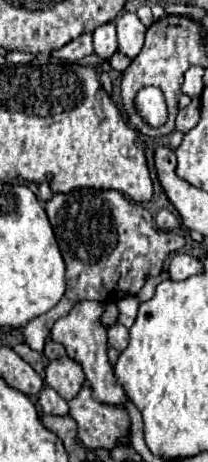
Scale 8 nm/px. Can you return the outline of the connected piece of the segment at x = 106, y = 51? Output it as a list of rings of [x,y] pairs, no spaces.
[[[105,23],[105,25],[95,29],[93,49],[95,49],[95,55],[101,61],[107,61],[117,51],[117,35],[115,35],[115,25],[113,23]]]

